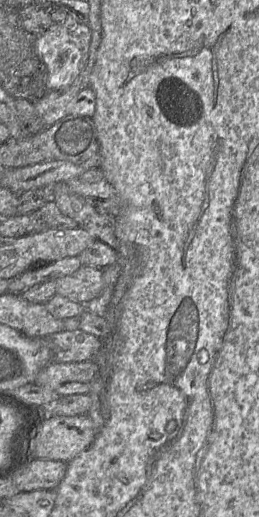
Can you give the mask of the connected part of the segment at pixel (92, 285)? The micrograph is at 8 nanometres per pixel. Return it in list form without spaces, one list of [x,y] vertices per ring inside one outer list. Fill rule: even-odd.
[[[81,266],[77,271],[56,280],[56,293],[86,305],[104,289],[103,270]]]

